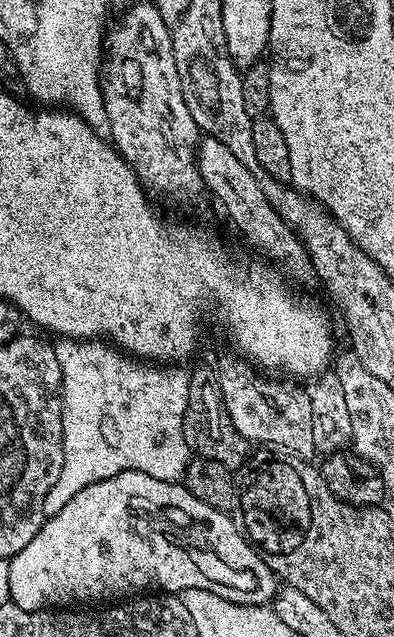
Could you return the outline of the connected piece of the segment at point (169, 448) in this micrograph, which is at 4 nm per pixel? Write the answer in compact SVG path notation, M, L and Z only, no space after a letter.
M185 382L66 383L62 387L62 472L46 496L45 511L62 509L82 488L118 472L137 470L167 482L183 479L190 461L190 447L184 435L187 393Z

